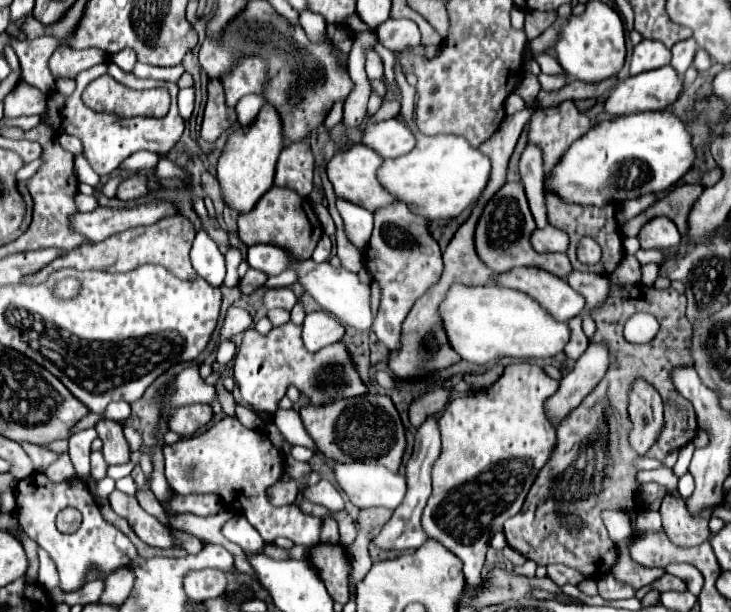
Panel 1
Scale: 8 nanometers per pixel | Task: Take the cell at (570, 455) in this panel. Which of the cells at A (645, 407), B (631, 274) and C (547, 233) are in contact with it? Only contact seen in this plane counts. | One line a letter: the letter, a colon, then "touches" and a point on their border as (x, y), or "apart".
A: touches (630, 418)
B: touches (624, 285)
C: apart

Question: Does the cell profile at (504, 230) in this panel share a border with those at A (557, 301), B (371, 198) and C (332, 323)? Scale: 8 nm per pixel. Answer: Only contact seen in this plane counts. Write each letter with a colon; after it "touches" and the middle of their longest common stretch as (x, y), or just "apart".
A: touches (532, 266)
B: apart
C: apart

